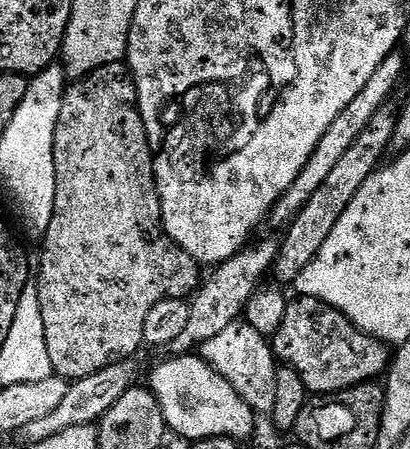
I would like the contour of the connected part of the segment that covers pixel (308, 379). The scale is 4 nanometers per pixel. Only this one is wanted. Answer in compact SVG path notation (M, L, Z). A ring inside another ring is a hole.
M307 296L287 303L284 322L272 337L272 347L283 365L294 368L304 378L310 394L333 394L377 381L392 363L391 349L385 343L362 331L344 313Z

